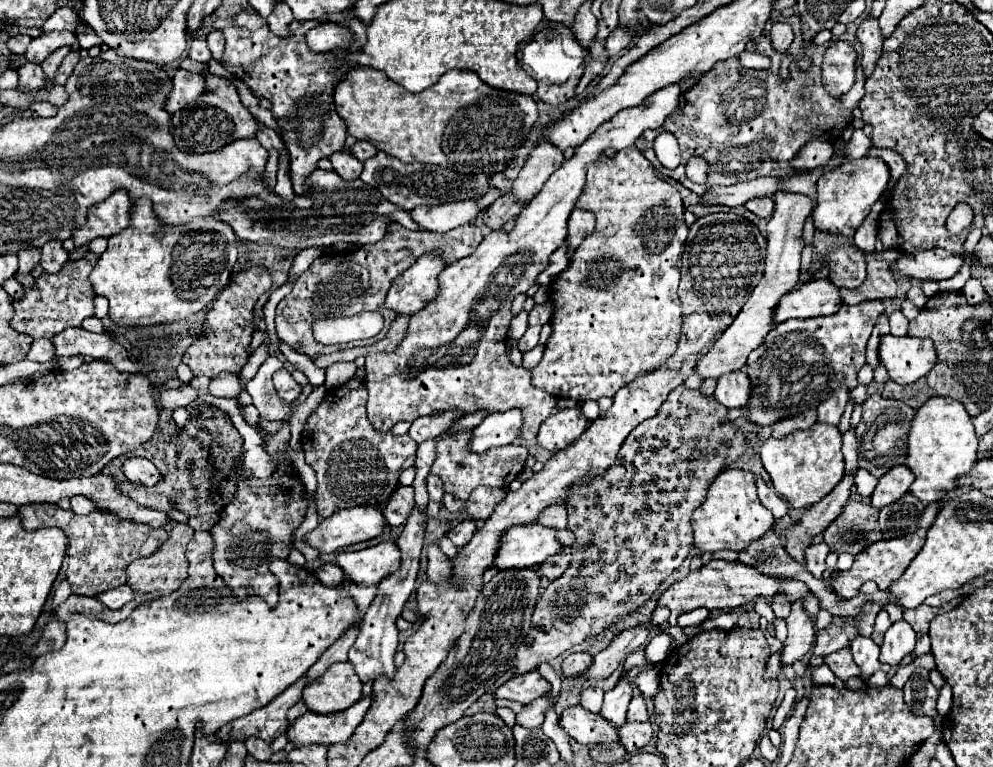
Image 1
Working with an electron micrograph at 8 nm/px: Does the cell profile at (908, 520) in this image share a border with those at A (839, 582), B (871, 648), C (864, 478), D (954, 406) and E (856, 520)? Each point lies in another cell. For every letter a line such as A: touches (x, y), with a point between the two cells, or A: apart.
A: touches (911, 532)
B: apart
C: apart
D: touches (918, 498)
E: touches (879, 526)

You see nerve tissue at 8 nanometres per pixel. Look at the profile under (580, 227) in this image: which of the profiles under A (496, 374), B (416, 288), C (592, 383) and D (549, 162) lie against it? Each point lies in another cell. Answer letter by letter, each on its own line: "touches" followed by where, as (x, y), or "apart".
A: touches (567, 225)
B: apart
C: touches (592, 231)
D: apart

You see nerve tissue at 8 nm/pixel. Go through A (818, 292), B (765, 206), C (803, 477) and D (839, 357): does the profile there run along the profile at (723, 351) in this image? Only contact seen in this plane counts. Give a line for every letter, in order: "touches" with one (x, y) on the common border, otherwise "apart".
A: touches (779, 302)
B: touches (773, 208)
C: apart
D: touches (758, 347)

